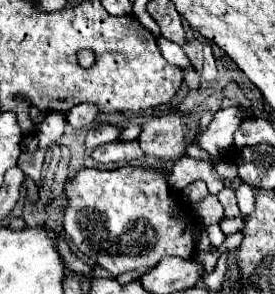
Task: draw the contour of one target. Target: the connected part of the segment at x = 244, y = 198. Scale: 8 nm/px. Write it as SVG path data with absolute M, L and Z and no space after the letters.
M242 183L238 189L235 190L235 195L241 213L244 216L251 214L255 208L255 200L252 188L249 185Z

